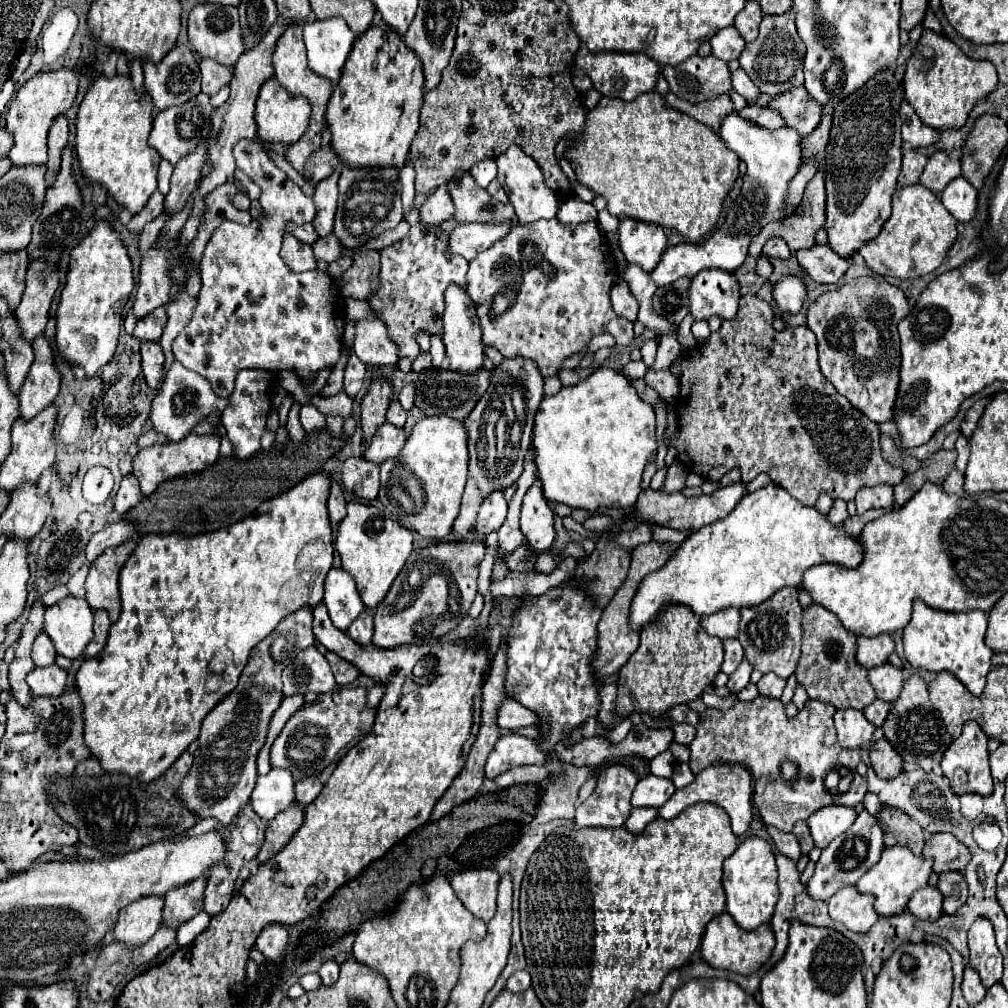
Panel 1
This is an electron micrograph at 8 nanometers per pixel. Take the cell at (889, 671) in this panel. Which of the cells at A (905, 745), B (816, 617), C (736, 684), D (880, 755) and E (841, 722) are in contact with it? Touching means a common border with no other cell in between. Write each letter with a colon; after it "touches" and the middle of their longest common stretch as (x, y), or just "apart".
A: touches (900, 691)
B: touches (871, 684)
C: apart
D: apart
E: apart

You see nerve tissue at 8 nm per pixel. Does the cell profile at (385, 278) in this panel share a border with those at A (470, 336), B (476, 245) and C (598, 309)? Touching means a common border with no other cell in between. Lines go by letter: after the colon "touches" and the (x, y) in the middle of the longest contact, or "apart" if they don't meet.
A: touches (443, 301)
B: touches (452, 253)
C: touches (465, 275)

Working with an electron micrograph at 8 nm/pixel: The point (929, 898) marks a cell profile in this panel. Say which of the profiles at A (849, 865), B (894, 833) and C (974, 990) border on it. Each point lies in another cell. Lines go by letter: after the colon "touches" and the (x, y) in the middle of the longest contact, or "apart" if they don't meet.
A: apart
B: apart
C: apart

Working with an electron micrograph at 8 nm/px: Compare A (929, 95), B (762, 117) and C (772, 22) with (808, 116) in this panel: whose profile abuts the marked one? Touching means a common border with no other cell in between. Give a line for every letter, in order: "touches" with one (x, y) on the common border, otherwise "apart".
A: apart
B: touches (779, 113)
C: touches (790, 89)

